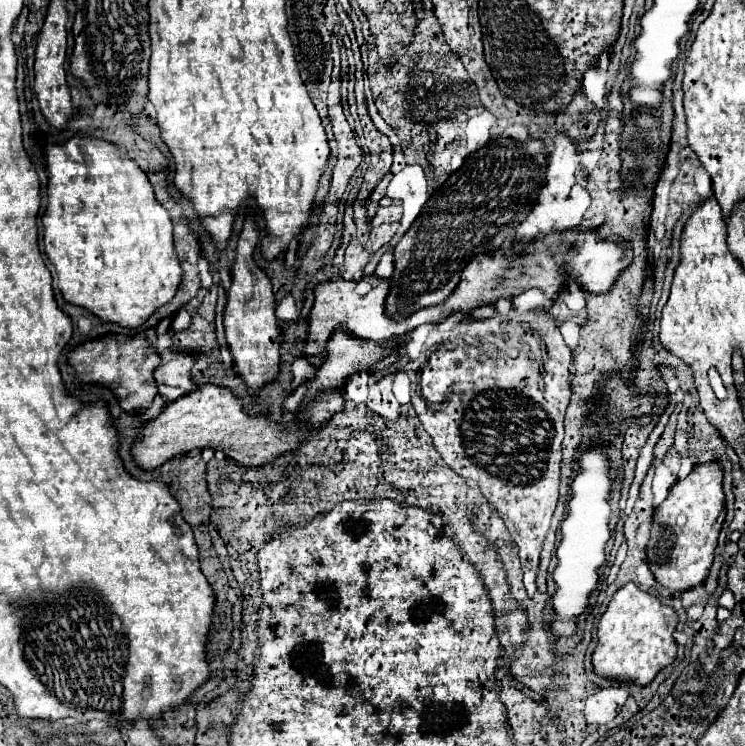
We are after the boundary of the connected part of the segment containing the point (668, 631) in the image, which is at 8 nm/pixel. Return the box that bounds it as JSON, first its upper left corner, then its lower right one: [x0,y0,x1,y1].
[592,583,678,687]

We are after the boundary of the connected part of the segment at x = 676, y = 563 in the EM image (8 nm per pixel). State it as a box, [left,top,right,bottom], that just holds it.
[646,463,726,593]

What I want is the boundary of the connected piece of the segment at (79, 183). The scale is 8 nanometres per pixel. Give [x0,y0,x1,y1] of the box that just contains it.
[42,135,182,327]

